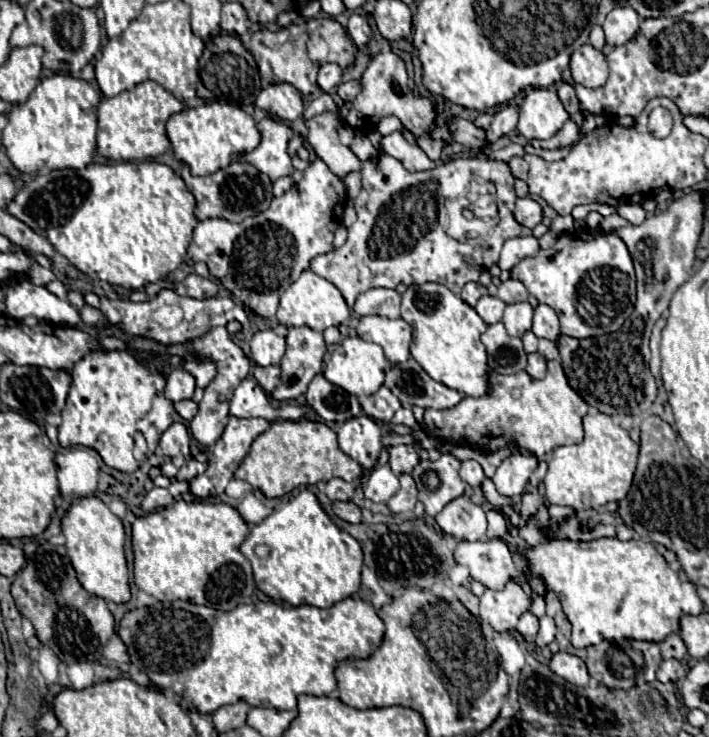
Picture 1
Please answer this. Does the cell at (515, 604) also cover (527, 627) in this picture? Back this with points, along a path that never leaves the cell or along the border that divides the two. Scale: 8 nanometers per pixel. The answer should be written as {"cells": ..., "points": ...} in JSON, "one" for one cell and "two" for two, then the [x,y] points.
{"cells":"two","points":[[516,631],[520,618],[526,612],[530,612]]}

